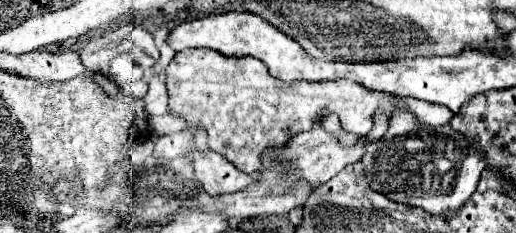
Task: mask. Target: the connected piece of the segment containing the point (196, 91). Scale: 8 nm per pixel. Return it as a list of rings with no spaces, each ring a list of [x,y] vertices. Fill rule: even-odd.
[[[182,50],[182,52],[176,52],[176,56],[172,58],[172,62],[166,68],[166,76],[168,76],[170,110],[174,114],[182,116],[184,120],[188,120],[190,124],[204,126],[206,132],[208,132],[208,146],[214,152],[226,156],[238,170],[242,170],[246,174],[260,170],[260,154],[262,154],[264,148],[280,146],[280,144],[288,142],[294,134],[312,130],[314,122],[320,120],[320,114],[322,114],[322,118],[326,118],[330,112],[338,114],[344,130],[354,132],[354,134],[362,134],[362,136],[372,130],[376,110],[384,110],[388,114],[388,118],[392,118],[400,110],[398,108],[400,102],[404,102],[404,106],[406,106],[404,110],[414,114],[418,118],[418,122],[422,122],[422,126],[442,126],[454,116],[454,112],[448,110],[446,106],[366,90],[364,86],[358,86],[356,82],[346,82],[346,80],[342,80],[342,82],[306,82],[306,80],[284,82],[284,80],[270,76],[266,64],[260,62],[258,58],[252,58],[252,56],[226,58],[226,56],[218,54],[216,50]]]

